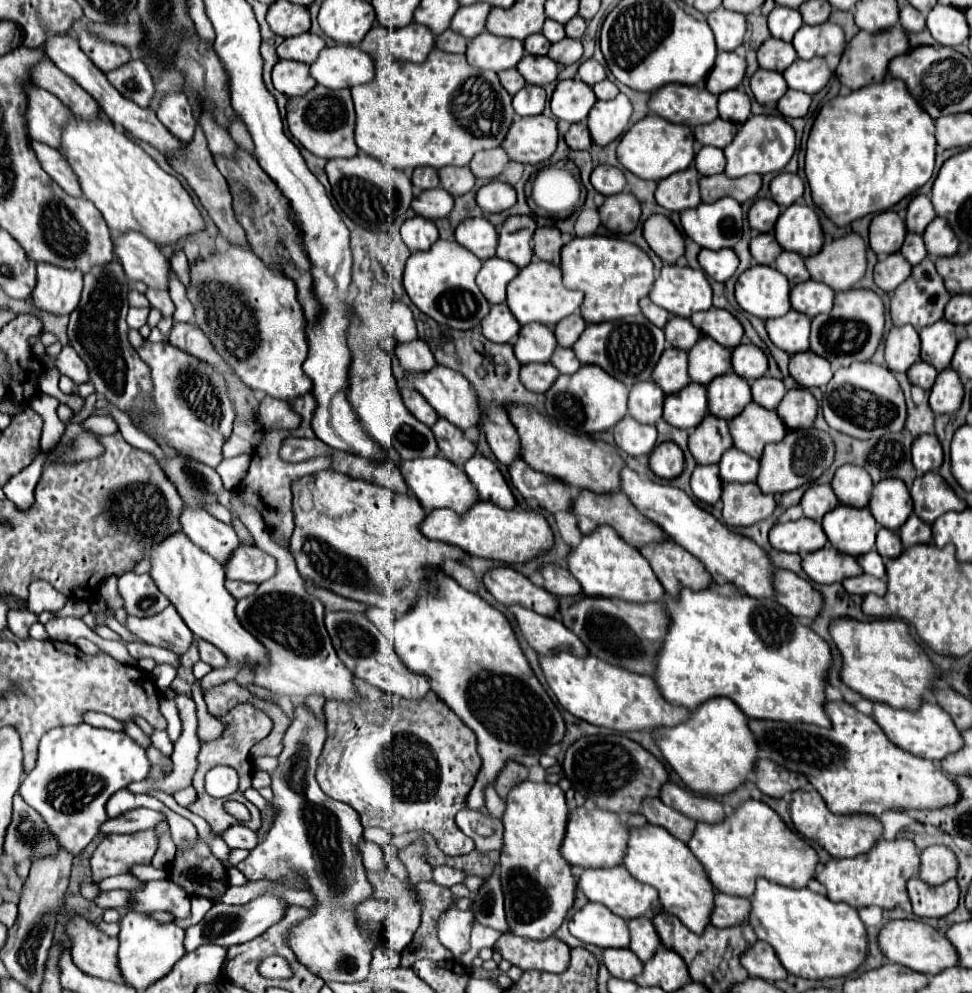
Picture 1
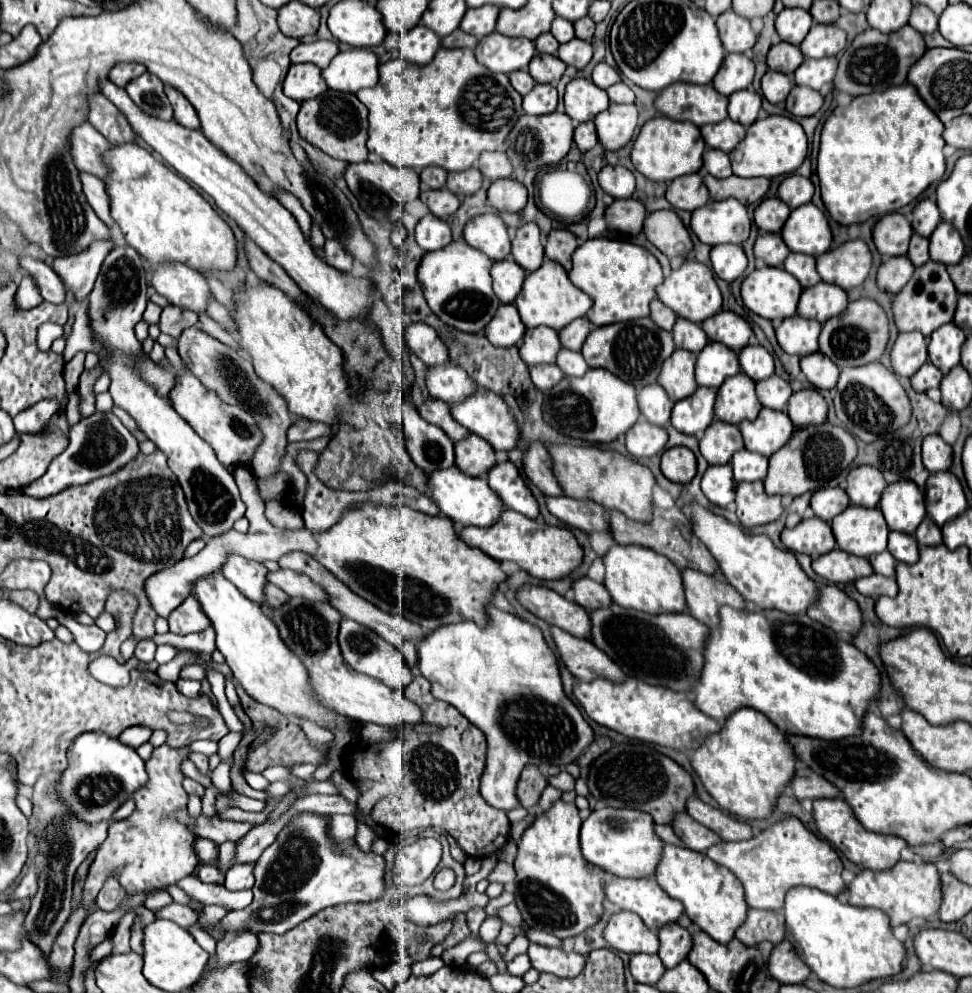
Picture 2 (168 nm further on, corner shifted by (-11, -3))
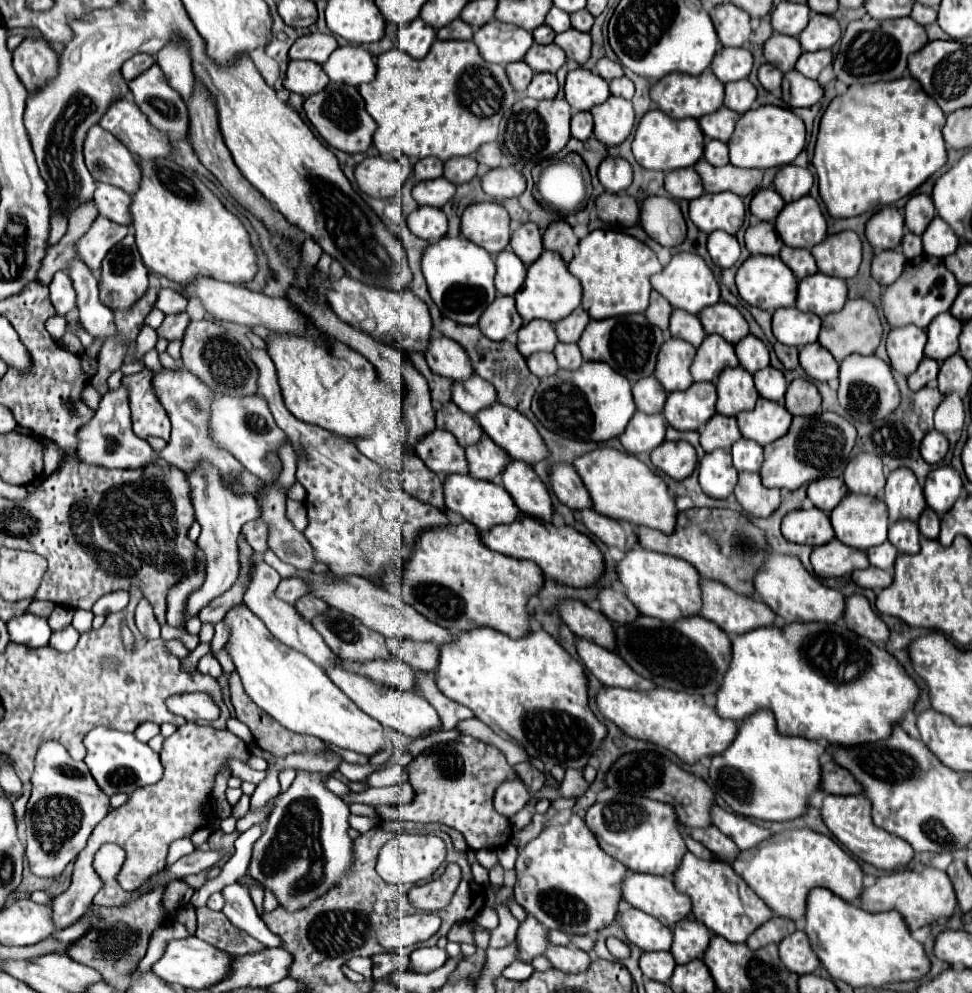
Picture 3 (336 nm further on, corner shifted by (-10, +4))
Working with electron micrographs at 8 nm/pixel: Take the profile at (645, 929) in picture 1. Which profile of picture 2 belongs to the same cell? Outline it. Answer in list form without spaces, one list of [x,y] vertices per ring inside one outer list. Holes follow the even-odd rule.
[[[666,924],[658,930],[660,934],[660,960],[666,968],[674,968],[682,960],[688,958],[688,952],[692,950],[692,934],[682,928],[680,924]]]

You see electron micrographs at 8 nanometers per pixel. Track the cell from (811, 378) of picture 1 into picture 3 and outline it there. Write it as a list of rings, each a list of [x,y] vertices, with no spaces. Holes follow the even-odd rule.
[[[811,343],[805,345],[799,351],[799,363],[805,369],[805,373],[811,379],[817,381],[829,381],[829,379],[837,379],[839,373],[839,363],[833,359],[833,355],[819,343]]]

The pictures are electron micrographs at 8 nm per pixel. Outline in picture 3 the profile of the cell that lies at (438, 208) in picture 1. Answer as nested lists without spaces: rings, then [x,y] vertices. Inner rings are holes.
[[[439,177],[435,181],[421,181],[413,187],[413,199],[421,207],[429,205],[441,209],[453,197],[455,197],[455,185],[451,185],[451,181],[447,181],[445,177]]]

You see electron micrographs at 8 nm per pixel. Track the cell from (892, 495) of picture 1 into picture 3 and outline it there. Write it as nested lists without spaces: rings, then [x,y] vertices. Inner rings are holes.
[[[895,469],[887,477],[885,485],[885,503],[889,509],[889,521],[895,523],[899,519],[917,521],[923,509],[927,507],[923,497],[923,487],[919,485],[915,473],[911,469]]]

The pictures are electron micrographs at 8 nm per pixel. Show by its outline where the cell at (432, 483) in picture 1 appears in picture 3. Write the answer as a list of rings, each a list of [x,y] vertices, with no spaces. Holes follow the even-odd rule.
[[[447,475],[443,481],[443,493],[445,493],[445,507],[453,513],[459,513],[465,521],[475,525],[481,533],[503,523],[511,523],[517,517],[517,505],[511,499],[511,495],[493,481],[473,479],[469,475]]]

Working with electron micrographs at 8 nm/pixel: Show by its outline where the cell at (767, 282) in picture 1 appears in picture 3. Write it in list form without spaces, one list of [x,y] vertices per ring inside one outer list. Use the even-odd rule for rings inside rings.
[[[751,255],[737,271],[737,289],[739,295],[753,307],[765,309],[765,311],[775,311],[781,307],[793,307],[795,305],[795,295],[797,295],[797,279],[783,265],[783,261],[775,255]]]

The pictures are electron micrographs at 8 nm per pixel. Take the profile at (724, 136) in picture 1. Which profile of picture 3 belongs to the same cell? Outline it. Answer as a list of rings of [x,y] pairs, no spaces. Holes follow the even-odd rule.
[[[721,107],[719,111],[715,111],[707,117],[701,117],[699,127],[709,139],[717,139],[717,141],[727,143],[731,139],[733,131],[735,131],[735,125],[737,125],[739,117],[741,117],[739,113],[735,113],[727,107]]]

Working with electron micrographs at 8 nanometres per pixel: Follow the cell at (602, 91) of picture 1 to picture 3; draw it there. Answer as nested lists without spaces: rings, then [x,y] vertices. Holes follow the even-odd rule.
[[[627,77],[613,79],[613,81],[609,83],[609,89],[611,89],[611,95],[623,97],[623,99],[631,99],[631,97],[635,95],[635,85],[633,85],[633,81],[629,81]]]

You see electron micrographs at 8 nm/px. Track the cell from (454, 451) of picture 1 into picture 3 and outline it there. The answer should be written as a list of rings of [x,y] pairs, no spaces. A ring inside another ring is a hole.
[[[483,435],[479,443],[469,445],[465,449],[465,457],[469,463],[469,475],[485,481],[497,481],[507,461],[511,461],[511,457],[487,435]]]

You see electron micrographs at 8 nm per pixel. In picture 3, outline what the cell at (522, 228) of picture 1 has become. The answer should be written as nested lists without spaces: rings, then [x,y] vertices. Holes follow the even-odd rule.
[[[523,223],[519,229],[515,229],[511,235],[511,249],[525,265],[531,265],[533,261],[537,261],[543,251],[541,233],[539,233],[537,225]]]

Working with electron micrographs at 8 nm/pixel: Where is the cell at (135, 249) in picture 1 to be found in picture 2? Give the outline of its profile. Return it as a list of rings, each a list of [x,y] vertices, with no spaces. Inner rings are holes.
[[[164,264],[154,268],[152,288],[166,296],[174,306],[198,314],[206,312],[210,300],[214,298],[206,278],[184,264]]]

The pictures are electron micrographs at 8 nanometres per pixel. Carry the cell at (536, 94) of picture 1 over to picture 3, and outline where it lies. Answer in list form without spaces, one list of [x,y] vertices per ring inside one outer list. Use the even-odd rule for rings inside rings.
[[[539,73],[539,75],[533,77],[525,95],[533,97],[537,101],[543,101],[543,99],[553,99],[557,95],[557,89],[559,89],[557,77],[553,73]]]

